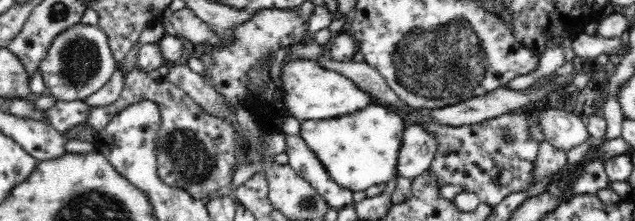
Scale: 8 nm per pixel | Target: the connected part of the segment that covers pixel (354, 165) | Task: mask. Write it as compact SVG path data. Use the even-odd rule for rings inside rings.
M374 103L356 114L329 120L302 121L300 136L315 152L337 185L353 192L382 187L399 175L399 150L403 146L405 117L398 110Z

